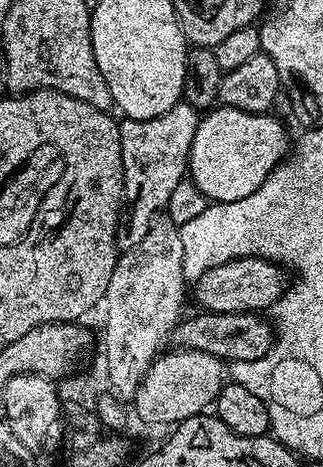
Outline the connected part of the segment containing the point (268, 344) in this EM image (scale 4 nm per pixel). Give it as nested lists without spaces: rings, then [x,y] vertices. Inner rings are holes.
[[[204,310],[196,313],[198,316],[186,315],[173,327],[171,337],[172,343],[181,350],[195,350],[196,352],[206,352],[215,359],[222,362],[251,362],[255,358],[261,358],[267,354],[267,350],[273,346],[275,333],[272,323],[268,319],[264,320],[264,315],[255,312],[236,312],[235,314],[219,314],[218,312],[207,312]]]

